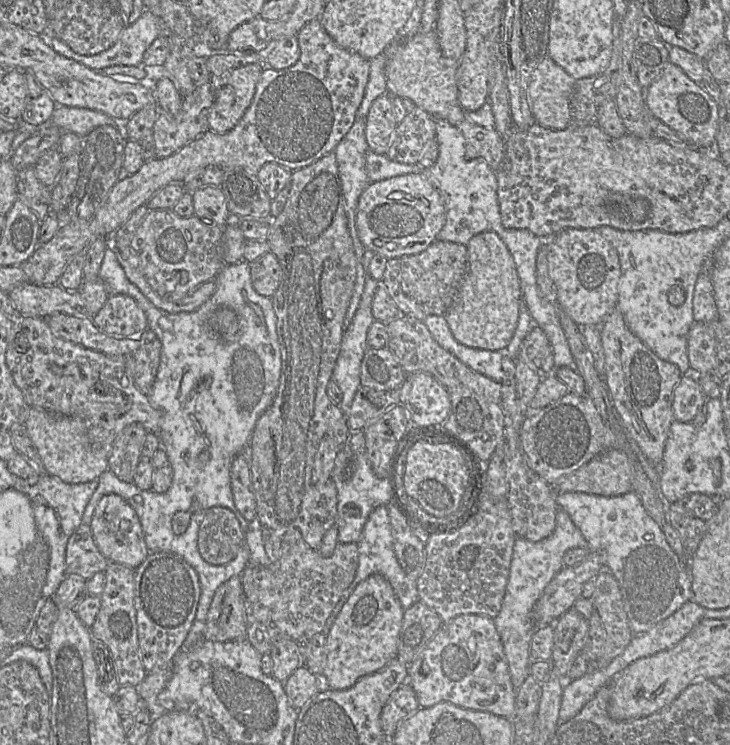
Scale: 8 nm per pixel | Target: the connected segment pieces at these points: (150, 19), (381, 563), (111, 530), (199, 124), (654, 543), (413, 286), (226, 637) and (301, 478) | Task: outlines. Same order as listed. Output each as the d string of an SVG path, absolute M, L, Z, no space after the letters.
M145 9L133 24L125 26L113 46L95 55L80 55L55 36L45 38L58 54L101 71L115 65L142 66L145 51L164 32L161 19Z
M386 506L375 508L369 515L364 525L362 535L358 541L358 567L355 577L350 586L343 592L339 602L333 609L330 617L327 619L322 633L327 637L329 631L341 611L343 605L353 593L357 585L368 578L370 575L379 574L384 577L392 586L397 599L399 600L404 611L419 600L417 581L408 577L398 563L394 552L394 539L392 536L392 527L390 523L389 513Z
M107 494L100 499L90 526L99 551L110 563L120 563L135 570L150 553L138 515L117 494Z
M215 80L197 85L195 90L183 97L182 107L178 114L159 112L153 126L155 157L165 158L180 150L187 143L204 134L209 129L208 117L215 97Z
M562 492L556 493L556 502L581 531L590 552L602 556L605 569L617 580L633 635L647 632L693 599L690 564L675 554L662 528L648 515L636 493L604 497Z
M436 240L424 251L399 259L398 281L402 291L412 298L426 315L445 316L453 303L467 269L467 246Z
M234 576L215 592L209 608L204 637L213 642L247 639L244 592L241 576Z
M334 151L293 171L290 187L284 209L272 218L268 234L270 251L275 254L282 269L280 286L272 297L282 357L280 384L272 405L256 423L247 451L256 498L256 517L261 524L264 548L270 563L280 559L282 539L289 529L298 529L307 546L317 550L325 533L336 523L335 484L331 478L324 483L312 482L314 460L323 439L334 439L338 453L345 448L352 434L346 415L327 395L327 385L332 380L340 352L343 323L357 276L357 261L348 229L345 198Z

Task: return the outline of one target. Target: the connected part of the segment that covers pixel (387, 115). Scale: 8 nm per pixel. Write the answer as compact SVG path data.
M390 94L376 98L366 116L365 136L369 148L377 154L386 154L398 123Z

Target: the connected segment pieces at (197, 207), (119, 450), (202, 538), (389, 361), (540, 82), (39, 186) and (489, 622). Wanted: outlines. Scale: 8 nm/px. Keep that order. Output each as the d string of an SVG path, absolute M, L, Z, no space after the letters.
M206 186L193 192L194 215L210 225L224 226L230 212L219 186Z
M131 424L122 430L114 442L108 458L109 470L126 483L134 482L147 433L142 424Z
M213 507L206 511L198 532L198 549L211 565L232 561L244 545L245 535L232 511Z
M388 347L366 350L361 362L361 387L374 391L390 391L399 388L406 375Z
M548 55L538 64L528 86L529 106L537 124L557 131L570 125L570 97L575 82Z
M34 166L17 170L18 197L34 212L40 222L50 213L51 187L45 186L35 174Z
M479 614L459 615L448 623L429 641L417 658L408 666L408 683L416 693L420 707L427 708L440 702L450 702L462 708L490 712L513 719L517 690L514 688L501 638L494 619Z

